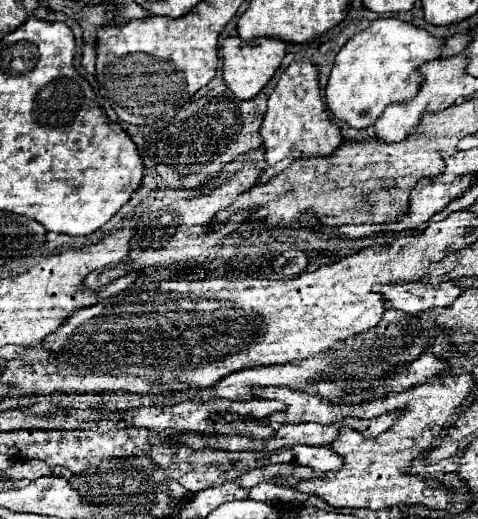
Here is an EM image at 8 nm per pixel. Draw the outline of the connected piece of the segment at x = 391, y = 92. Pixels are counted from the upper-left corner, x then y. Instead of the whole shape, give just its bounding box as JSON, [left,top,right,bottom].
[326,17,444,129]

